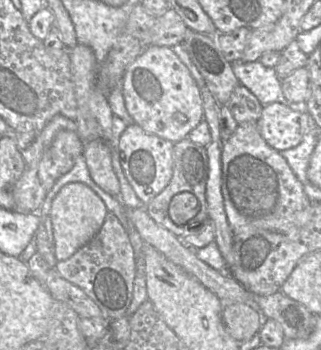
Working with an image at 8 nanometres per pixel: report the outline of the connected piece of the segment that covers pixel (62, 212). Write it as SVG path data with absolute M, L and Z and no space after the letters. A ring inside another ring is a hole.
M80 182L64 185L54 197L49 213L56 259L64 261L87 244L100 230L107 214L103 200L87 185Z

